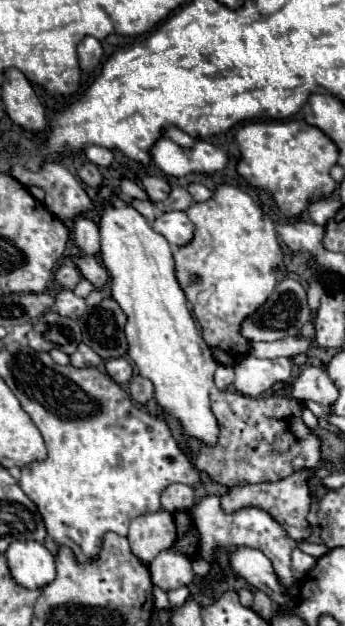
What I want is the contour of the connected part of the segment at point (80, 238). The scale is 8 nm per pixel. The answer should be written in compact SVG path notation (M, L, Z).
M83 216L74 221L74 243L84 256L89 257L89 244L99 246L99 228L93 220L87 220Z

